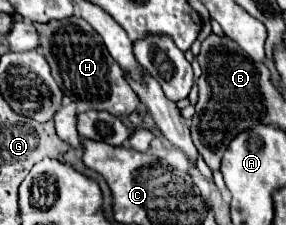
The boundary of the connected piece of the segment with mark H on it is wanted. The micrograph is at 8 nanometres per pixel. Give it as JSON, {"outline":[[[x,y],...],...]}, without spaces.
{"outline":[[[80,16],[36,24],[36,30],[40,34],[38,50],[48,60],[54,80],[58,82],[64,96],[68,96],[78,108],[106,110],[114,116],[130,116],[140,106],[140,100],[126,82],[118,62],[108,54],[106,46],[102,46],[102,38],[98,38],[92,26]]]}

